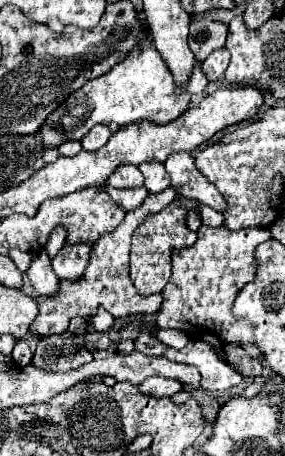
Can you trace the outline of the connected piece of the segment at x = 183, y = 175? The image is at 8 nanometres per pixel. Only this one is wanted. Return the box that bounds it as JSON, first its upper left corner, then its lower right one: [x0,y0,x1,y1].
[165,152,225,212]

